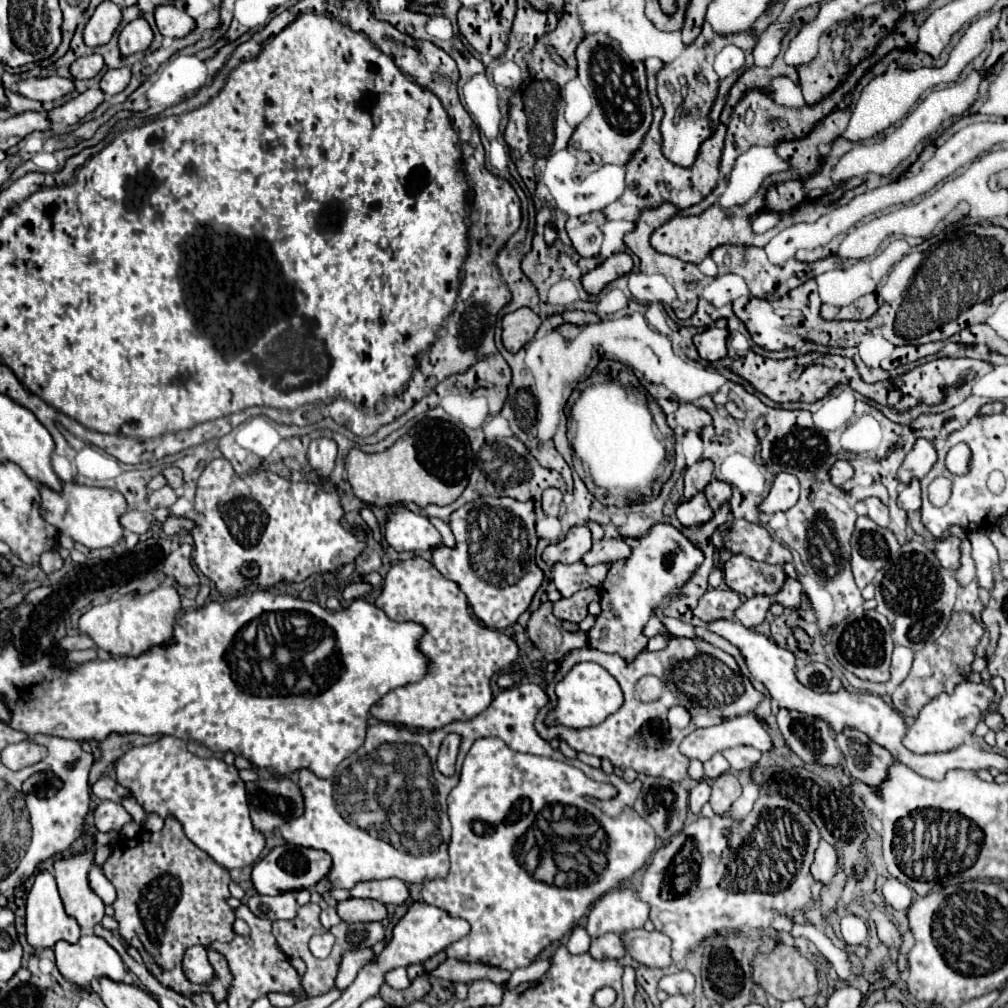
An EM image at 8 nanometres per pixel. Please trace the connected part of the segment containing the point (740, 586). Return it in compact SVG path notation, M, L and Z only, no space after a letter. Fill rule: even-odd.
M732 555L724 563L724 581L728 589L736 591L744 597L754 595L774 595L782 589L786 581L786 573L782 565L770 565L756 559L750 559L746 555ZM774 575L774 583L768 583L766 577Z

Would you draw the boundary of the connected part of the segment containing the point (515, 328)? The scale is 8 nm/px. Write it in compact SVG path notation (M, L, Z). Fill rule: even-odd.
M522 307L514 313L504 315L504 319L502 319L504 347L510 353L518 353L536 335L540 323L542 323L540 317L528 307Z

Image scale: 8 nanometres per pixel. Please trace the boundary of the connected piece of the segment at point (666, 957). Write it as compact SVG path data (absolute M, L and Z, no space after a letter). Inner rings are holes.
M636 929L636 931L628 931L622 937L626 951L632 959L636 959L642 965L648 967L668 967L672 963L670 959L670 939L660 933L660 931L644 931L644 929Z

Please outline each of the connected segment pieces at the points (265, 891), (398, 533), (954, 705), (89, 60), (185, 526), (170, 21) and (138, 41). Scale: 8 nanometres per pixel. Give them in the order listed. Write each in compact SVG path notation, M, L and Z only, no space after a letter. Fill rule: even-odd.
M280 845L254 865L252 883L260 895L278 895L278 893L286 893L286 891L310 889L328 875L330 867L332 867L332 857L326 851L304 849L304 847L296 847L296 845Z
M402 505L388 515L384 525L386 541L398 551L428 551L442 545L442 537L436 527L422 515L406 511Z
M972 681L960 683L952 695L942 693L936 699L932 699L928 705L924 705L924 709L920 711L914 725L908 729L904 737L904 747L908 747L914 753L946 753L956 749L958 745L964 743L968 735L974 733L976 725L990 711L992 699L994 699L992 687L984 683L978 685Z
M86 55L86 57L80 57L72 63L70 71L72 71L72 77L74 79L92 79L100 73L100 69L104 67L104 59L102 55Z
M168 517L162 525L162 531L166 537L174 537L176 533L190 533L194 529L194 523L190 519L180 519L180 517Z
M160 5L156 7L154 15L156 15L156 25L164 37L182 39L194 29L194 19L186 11L174 5Z
M136 19L120 31L118 43L120 43L122 55L134 55L134 53L146 51L150 47L152 39L154 39L154 33L152 33L148 21L146 19Z

